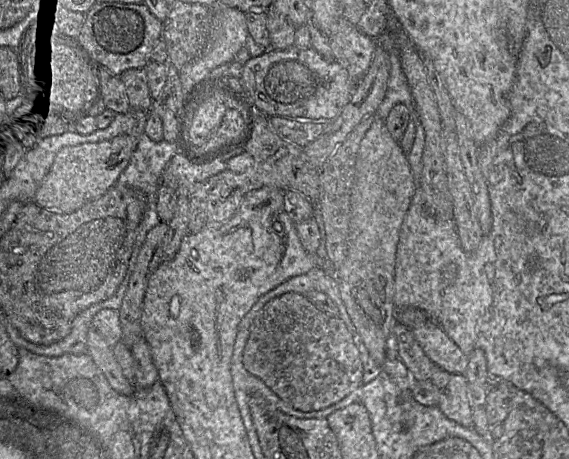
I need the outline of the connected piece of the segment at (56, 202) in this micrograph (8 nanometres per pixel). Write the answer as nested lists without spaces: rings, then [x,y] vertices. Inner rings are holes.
[[[132,111],[134,112],[134,126],[130,134],[102,142],[62,148],[40,184],[34,197],[34,203],[54,213],[73,213],[110,190],[128,166],[139,138],[145,130],[148,112]]]

